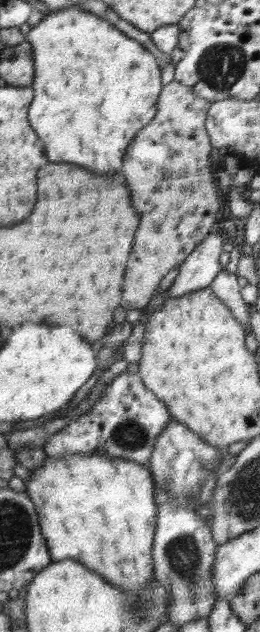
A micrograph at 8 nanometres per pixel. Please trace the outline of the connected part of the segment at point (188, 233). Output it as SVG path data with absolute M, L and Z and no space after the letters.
M182 82L163 85L154 119L125 149L123 173L127 173L127 181L131 181L135 209L139 209L143 223L139 241L135 241L135 253L131 253L131 269L127 269L127 293L123 293L123 309L126 311L143 311L159 281L186 261L217 221L221 197L209 167L213 147L206 129L211 104L212 101L196 94Z

